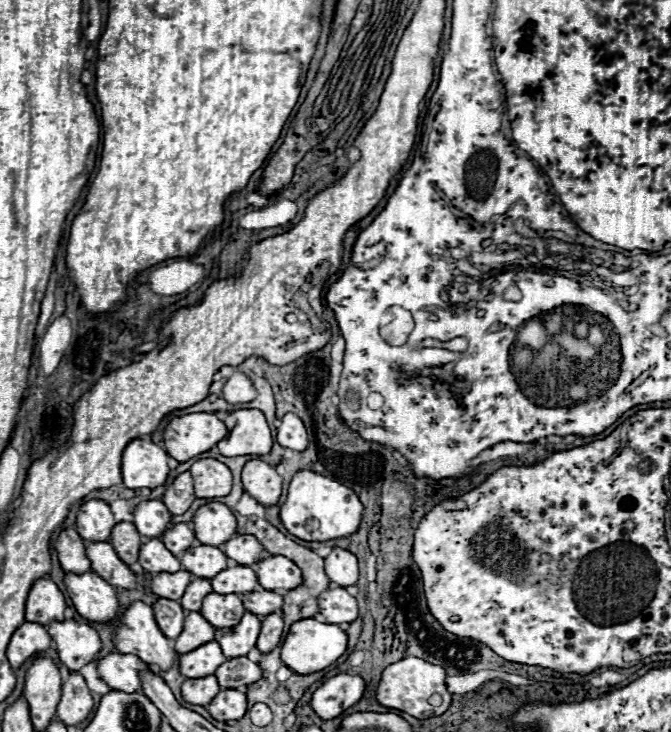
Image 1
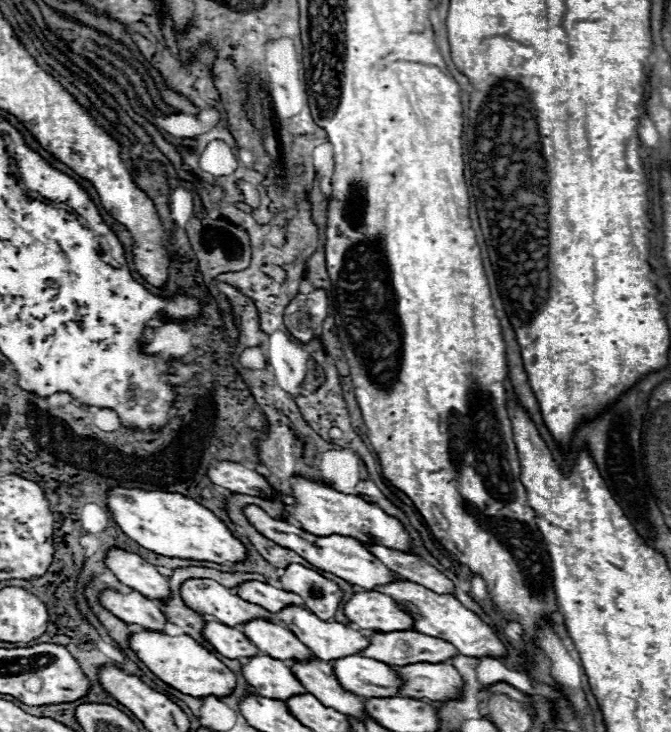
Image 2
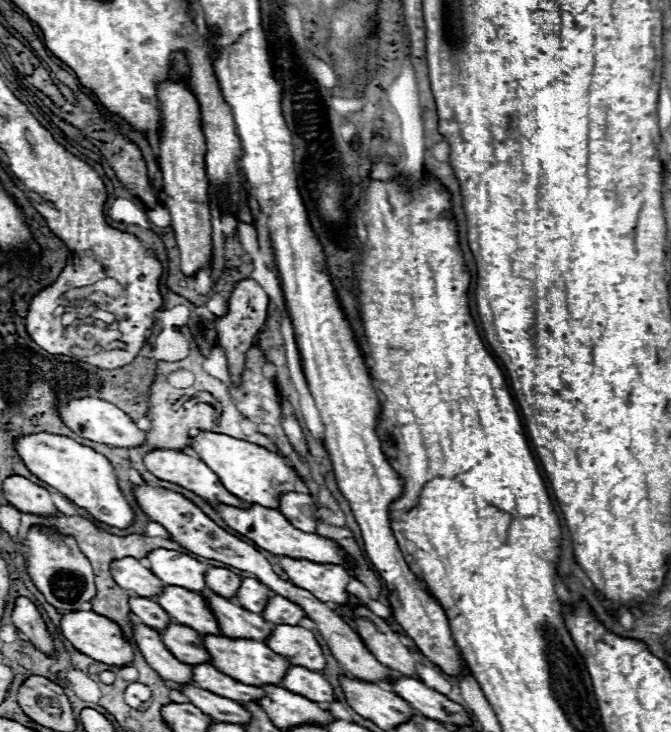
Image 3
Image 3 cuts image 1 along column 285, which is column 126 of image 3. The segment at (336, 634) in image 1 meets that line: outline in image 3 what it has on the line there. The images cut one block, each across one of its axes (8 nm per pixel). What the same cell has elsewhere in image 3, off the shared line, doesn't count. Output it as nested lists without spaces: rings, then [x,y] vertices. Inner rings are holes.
[[[76,610],[76,612],[68,612],[62,614],[60,620],[60,632],[64,634],[64,638],[82,654],[90,656],[96,662],[104,662],[104,664],[114,664],[114,666],[126,666],[132,662],[134,656],[134,646],[128,642],[128,638],[124,638],[120,626],[100,614],[94,614],[92,610]]]

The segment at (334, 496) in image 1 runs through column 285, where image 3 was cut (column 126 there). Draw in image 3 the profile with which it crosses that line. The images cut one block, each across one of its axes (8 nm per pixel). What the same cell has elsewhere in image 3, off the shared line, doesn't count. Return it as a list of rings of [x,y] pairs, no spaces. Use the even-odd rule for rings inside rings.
[[[38,432],[38,434],[30,434],[30,436],[16,436],[14,450],[20,456],[20,460],[24,462],[24,466],[38,480],[56,488],[60,494],[64,494],[76,506],[88,510],[96,520],[106,522],[116,528],[126,528],[134,520],[134,512],[118,488],[116,474],[114,474],[110,462],[102,454],[94,452],[92,448],[82,446],[76,440],[66,438],[66,436]]]

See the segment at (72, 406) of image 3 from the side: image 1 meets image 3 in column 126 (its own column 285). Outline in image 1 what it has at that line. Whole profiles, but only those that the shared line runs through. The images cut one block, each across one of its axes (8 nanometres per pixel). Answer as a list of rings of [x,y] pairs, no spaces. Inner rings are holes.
[[[286,414],[282,418],[282,424],[278,426],[278,442],[284,448],[304,452],[308,446],[308,436],[302,420],[296,414]]]

